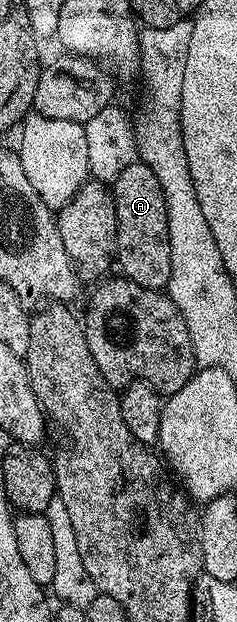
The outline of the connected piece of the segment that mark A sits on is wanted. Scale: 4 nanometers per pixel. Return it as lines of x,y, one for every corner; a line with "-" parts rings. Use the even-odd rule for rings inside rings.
135,162
124,166
120,174
112,181
114,205
116,206
116,246
114,254
116,264
120,267
121,275
127,280
136,282
145,288
155,290
165,289
172,274
172,250
168,242
168,210
164,206
164,190
160,190
160,182
156,174
148,170
148,166
141,162

